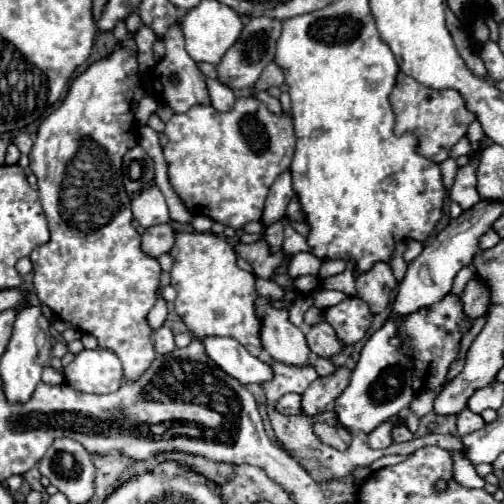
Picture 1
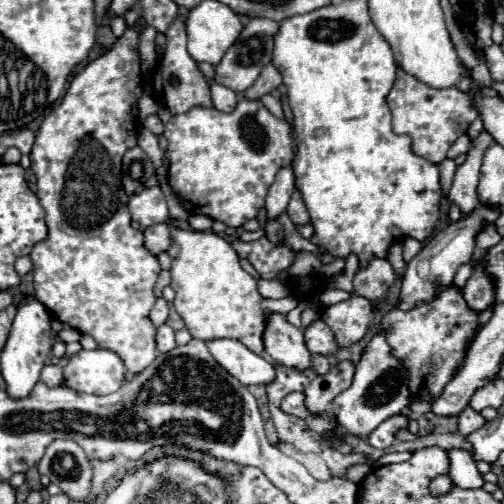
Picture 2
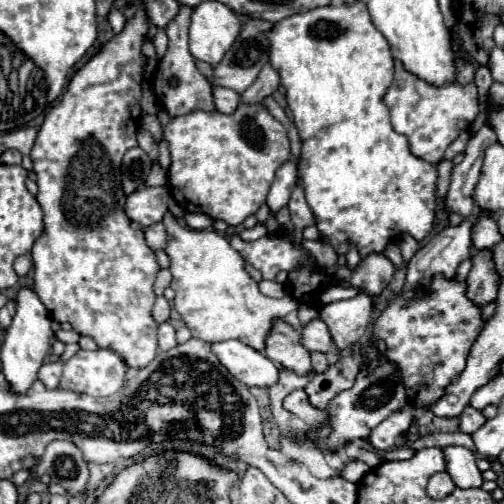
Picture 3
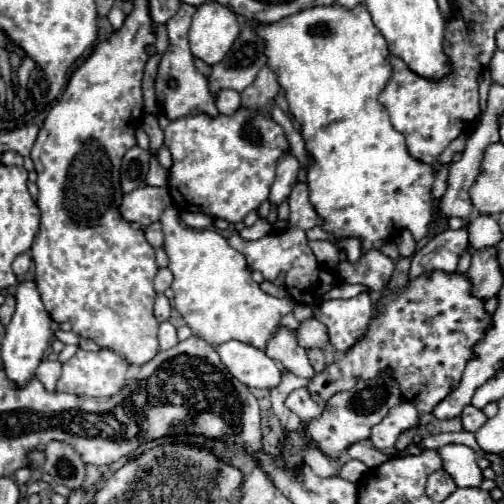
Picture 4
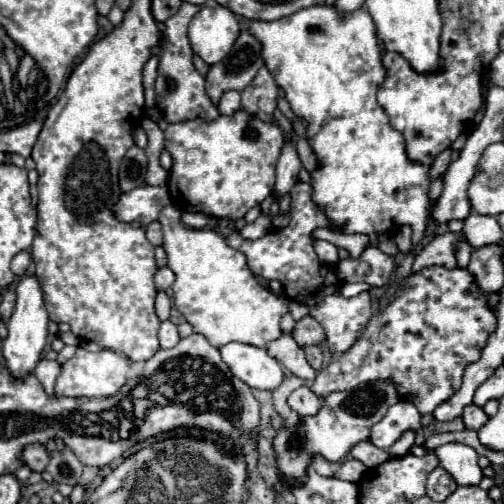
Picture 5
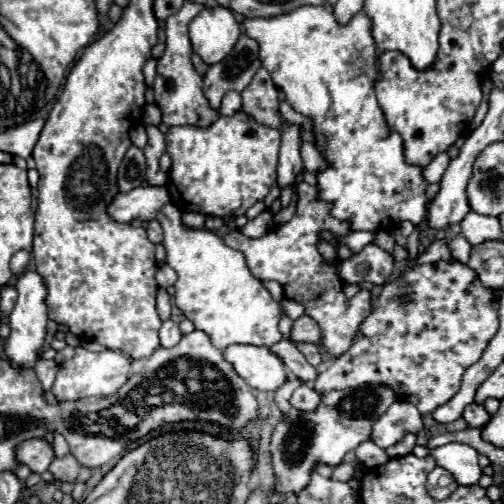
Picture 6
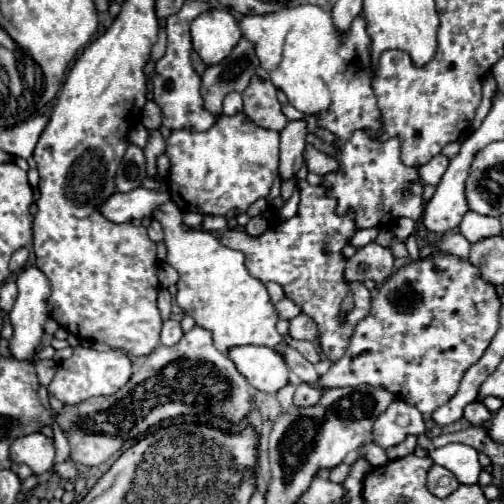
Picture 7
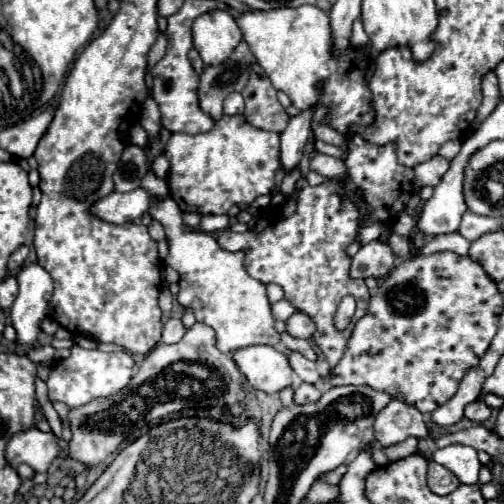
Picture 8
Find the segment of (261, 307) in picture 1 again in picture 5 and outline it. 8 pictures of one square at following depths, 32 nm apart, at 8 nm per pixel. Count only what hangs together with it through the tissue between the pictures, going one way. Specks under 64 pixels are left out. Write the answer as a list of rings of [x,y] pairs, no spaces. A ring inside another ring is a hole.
[[[280,334],[280,338],[276,338],[272,344],[268,344],[268,354],[276,360],[280,360],[280,364],[292,372],[298,378],[304,378],[308,382],[312,382],[316,378],[316,370],[308,364],[304,350],[294,342],[294,338],[290,334]]]

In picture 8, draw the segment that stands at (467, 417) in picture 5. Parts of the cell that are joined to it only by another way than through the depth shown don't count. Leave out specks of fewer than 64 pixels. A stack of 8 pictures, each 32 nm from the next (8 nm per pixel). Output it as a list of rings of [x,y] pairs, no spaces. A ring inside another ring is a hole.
[[[476,400],[476,402],[472,402],[472,404],[468,404],[468,406],[466,406],[464,416],[466,416],[468,420],[476,422],[476,424],[482,424],[484,420],[488,420],[488,418],[490,418],[490,412],[492,412],[492,410],[490,410],[482,400]]]

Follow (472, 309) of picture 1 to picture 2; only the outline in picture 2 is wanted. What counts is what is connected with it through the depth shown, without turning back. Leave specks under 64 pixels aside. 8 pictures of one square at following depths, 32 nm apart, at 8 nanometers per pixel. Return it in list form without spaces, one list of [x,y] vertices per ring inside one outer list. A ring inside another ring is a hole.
[[[474,262],[472,276],[462,290],[462,296],[468,308],[472,308],[472,312],[476,314],[484,312],[494,302],[494,284],[492,284],[492,278],[484,272],[482,264]]]

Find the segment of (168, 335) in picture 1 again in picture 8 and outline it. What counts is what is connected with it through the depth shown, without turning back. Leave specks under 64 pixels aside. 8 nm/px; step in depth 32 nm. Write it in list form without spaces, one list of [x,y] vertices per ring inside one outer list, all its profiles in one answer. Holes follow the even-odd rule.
[[[170,318],[166,324],[164,324],[164,330],[162,330],[162,342],[164,344],[174,344],[178,342],[182,336],[184,336],[184,326],[178,318]]]

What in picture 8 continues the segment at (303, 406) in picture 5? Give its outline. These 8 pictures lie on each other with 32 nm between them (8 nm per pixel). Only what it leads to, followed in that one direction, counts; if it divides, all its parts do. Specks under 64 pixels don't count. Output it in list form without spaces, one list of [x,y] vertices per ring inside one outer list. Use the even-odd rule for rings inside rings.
[[[300,384],[296,388],[296,394],[294,394],[294,402],[296,404],[308,404],[308,402],[316,402],[320,400],[322,392],[314,386],[314,384]]]

